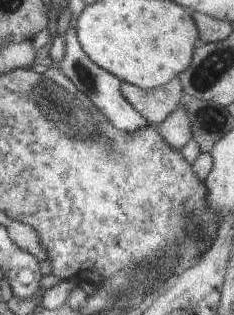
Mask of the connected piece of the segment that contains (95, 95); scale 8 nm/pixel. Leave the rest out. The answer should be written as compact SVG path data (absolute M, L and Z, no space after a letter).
M67 28L65 34L66 48L63 59L57 64L63 71L63 74L71 80L72 84L76 86L93 104L97 107L99 112L105 115L105 118L119 130L136 133L138 130L144 129L148 126L148 120L135 107L123 98L120 91L120 80L114 74L102 69L98 64L95 64L83 52L79 44L76 32L73 29Z

